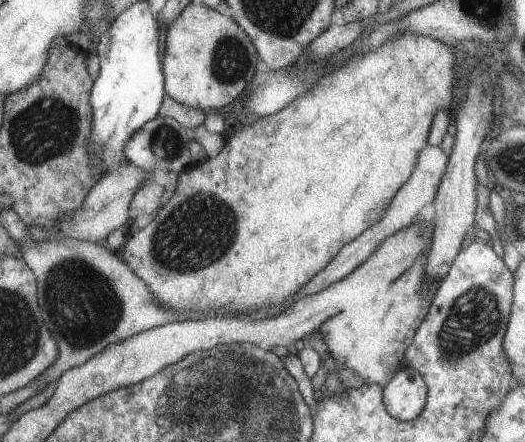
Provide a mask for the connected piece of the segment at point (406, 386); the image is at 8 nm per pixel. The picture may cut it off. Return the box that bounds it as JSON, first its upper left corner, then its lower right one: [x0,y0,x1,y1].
[382,367,426,422]

